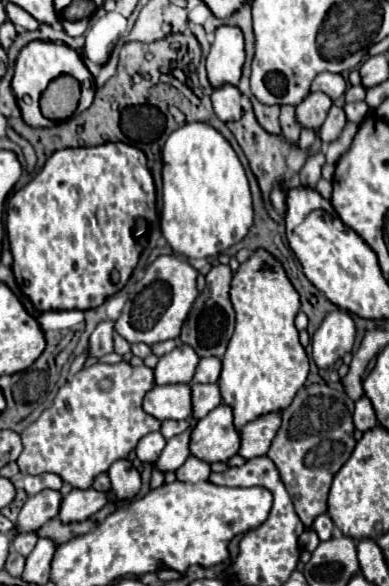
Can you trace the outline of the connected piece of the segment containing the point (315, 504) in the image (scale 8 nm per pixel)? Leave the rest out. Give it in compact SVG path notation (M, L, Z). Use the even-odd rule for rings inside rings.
M311 384L303 386L291 406L283 410L283 422L267 458L277 466L281 482L285 484L305 528L311 528L317 516L327 514L327 496L333 476L349 460L355 448L353 408L355 402L347 392L333 390L327 384Z

